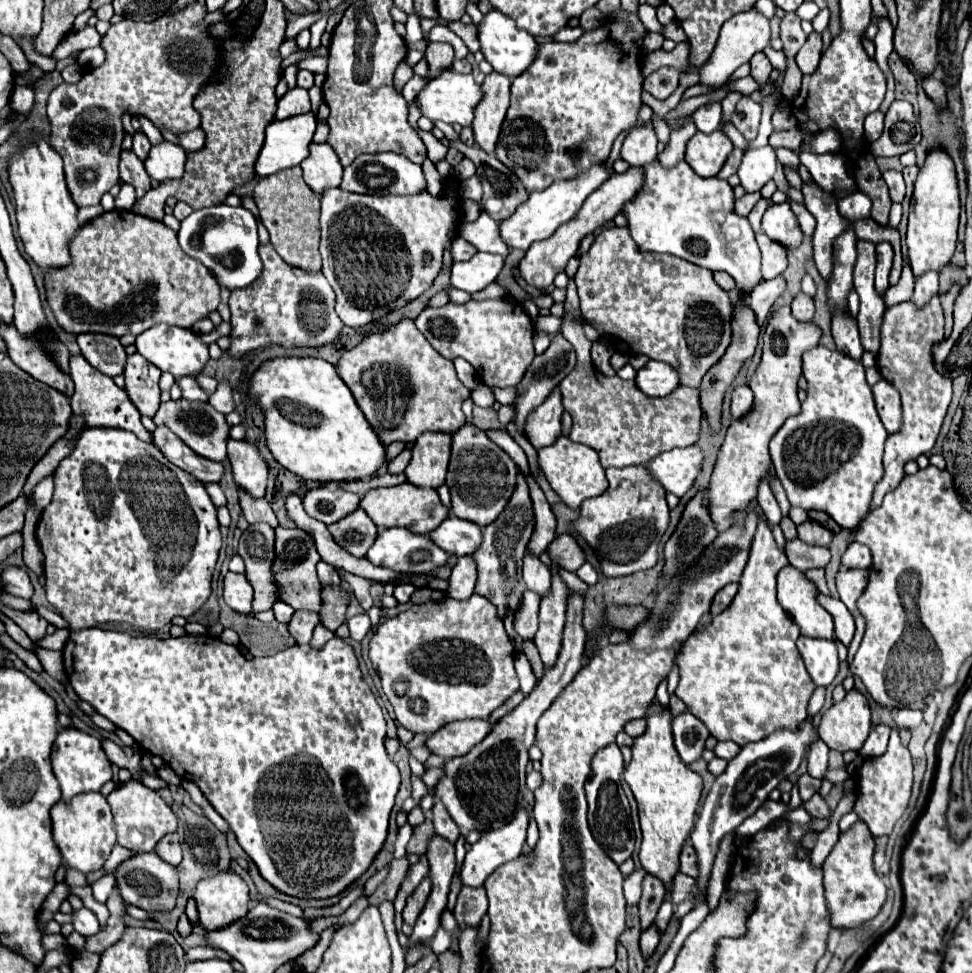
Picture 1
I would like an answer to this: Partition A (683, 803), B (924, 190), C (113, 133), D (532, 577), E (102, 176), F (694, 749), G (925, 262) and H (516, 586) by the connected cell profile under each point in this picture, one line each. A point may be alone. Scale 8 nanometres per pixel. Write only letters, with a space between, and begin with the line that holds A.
A
B G
C E
D
F
H

